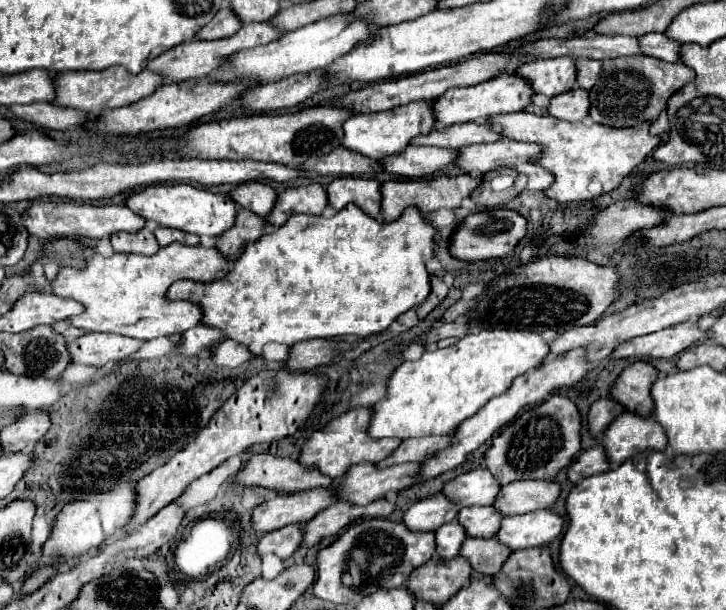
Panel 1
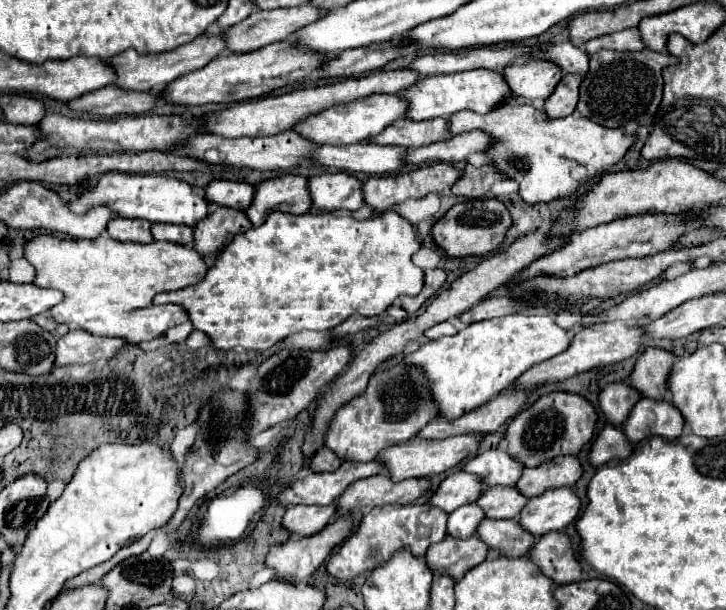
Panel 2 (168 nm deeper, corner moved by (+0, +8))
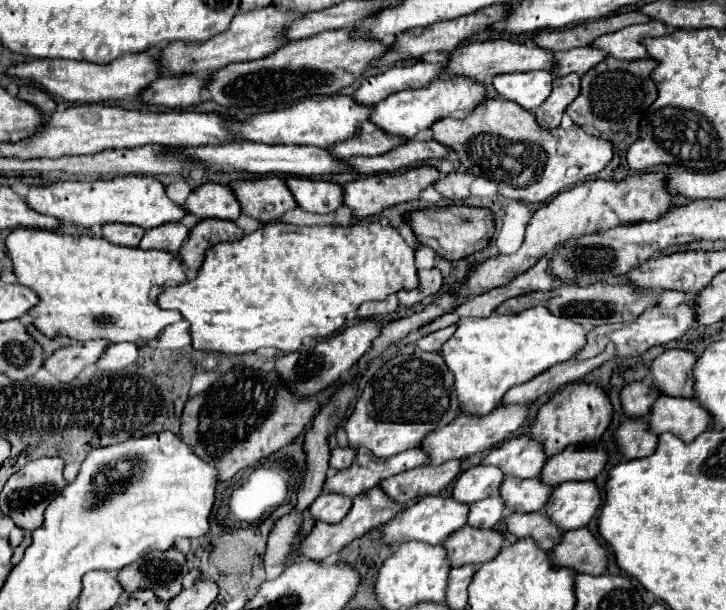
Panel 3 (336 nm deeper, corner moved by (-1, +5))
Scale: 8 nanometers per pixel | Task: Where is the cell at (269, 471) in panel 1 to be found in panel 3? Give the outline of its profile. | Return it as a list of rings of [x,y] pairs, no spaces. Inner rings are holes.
[[[345,446],[345,448],[335,448],[331,452],[331,460],[329,460],[329,466],[335,468],[335,470],[343,470],[343,468],[349,468],[353,458],[357,454],[357,448],[351,448],[351,446]]]

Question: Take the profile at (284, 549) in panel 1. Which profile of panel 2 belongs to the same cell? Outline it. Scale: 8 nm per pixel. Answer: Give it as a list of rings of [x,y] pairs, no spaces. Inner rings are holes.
[[[292,505],[286,509],[282,517],[282,527],[292,537],[312,537],[320,529],[324,529],[336,515],[334,505]]]

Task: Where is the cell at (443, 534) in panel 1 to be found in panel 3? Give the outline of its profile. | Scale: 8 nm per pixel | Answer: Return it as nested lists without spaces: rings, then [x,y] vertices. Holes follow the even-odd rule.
[[[491,496],[491,498],[485,498],[485,500],[471,504],[467,524],[473,528],[493,528],[503,518],[503,512],[505,512],[503,498]]]

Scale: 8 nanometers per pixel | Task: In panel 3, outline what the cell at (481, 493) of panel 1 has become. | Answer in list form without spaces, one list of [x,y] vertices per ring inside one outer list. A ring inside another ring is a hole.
[[[527,434],[505,440],[499,448],[491,450],[483,464],[493,464],[505,472],[505,476],[533,478],[539,476],[547,462],[543,444]]]

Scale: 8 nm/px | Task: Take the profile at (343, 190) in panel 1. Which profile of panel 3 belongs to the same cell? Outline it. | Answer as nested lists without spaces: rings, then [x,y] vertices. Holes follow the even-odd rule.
[[[289,176],[285,180],[285,184],[289,186],[289,190],[301,210],[315,212],[315,214],[329,214],[329,212],[335,212],[337,208],[341,208],[343,188],[335,182]]]

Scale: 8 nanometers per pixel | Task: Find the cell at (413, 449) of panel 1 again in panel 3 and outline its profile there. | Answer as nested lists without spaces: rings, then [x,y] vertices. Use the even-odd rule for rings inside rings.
[[[609,344],[599,356],[595,358],[587,358],[587,360],[567,360],[567,362],[561,362],[541,374],[537,374],[533,380],[521,384],[521,386],[515,386],[511,388],[507,394],[505,394],[505,400],[503,400],[503,406],[505,404],[525,404],[525,400],[529,402],[535,402],[539,396],[551,392],[551,390],[559,390],[563,388],[565,384],[571,384],[571,382],[579,382],[583,380],[585,374],[589,374],[591,370],[599,368],[603,362],[607,360],[613,360],[615,358],[615,344]]]

